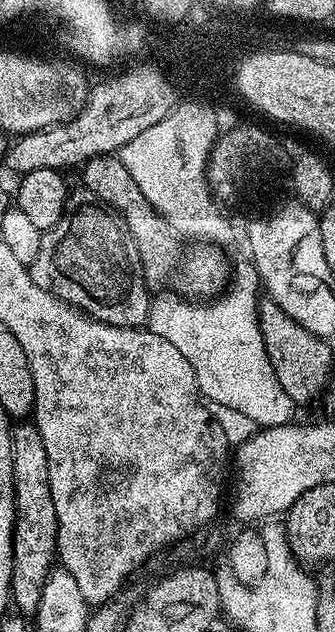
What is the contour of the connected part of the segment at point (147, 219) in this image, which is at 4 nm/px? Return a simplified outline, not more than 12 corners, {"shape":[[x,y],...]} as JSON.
{"shape":[[119,155],[83,165],[93,197],[119,212],[149,285],[214,298],[230,271],[210,242],[180,248]]}

